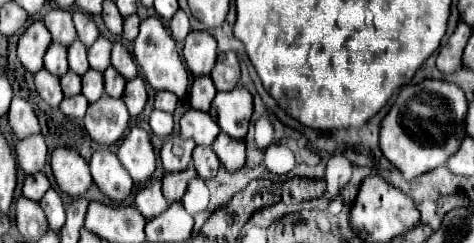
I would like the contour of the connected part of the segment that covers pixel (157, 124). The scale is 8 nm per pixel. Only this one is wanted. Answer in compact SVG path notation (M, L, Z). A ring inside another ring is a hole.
M153 110L151 112L151 130L155 136L159 138L167 138L173 132L173 114L171 112L163 112L163 110Z

